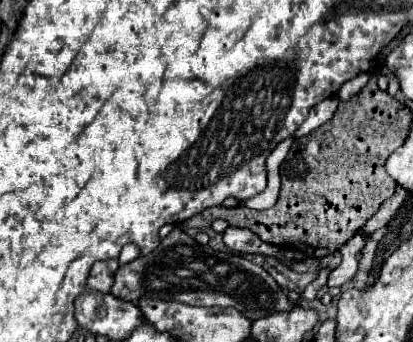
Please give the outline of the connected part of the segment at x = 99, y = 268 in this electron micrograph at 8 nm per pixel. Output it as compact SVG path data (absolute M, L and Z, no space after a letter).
M95 262L91 272L89 272L89 290L99 290L99 292L109 292L111 282L113 282L113 272L115 272L117 262Z

